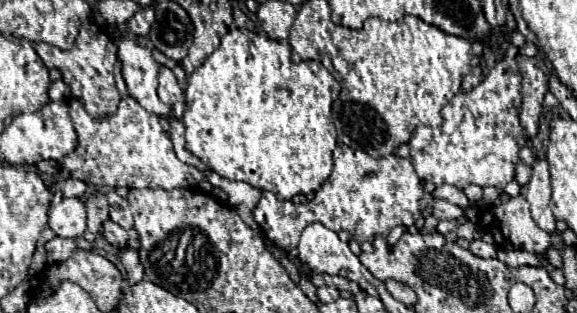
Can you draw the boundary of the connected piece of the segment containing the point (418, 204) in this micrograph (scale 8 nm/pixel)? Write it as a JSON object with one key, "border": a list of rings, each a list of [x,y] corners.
{"border":[[[337,145],[333,151],[333,173],[321,183],[313,201],[295,205],[291,201],[279,201],[273,193],[263,191],[257,207],[253,209],[255,221],[263,227],[267,237],[281,247],[291,251],[297,247],[301,231],[309,223],[323,223],[329,229],[349,231],[357,243],[373,241],[377,235],[389,235],[397,225],[411,225],[419,219],[421,211],[431,207],[433,217],[437,219],[463,219],[463,209],[445,201],[435,199],[429,191],[423,189],[421,179],[417,177],[409,157],[399,157],[395,153],[375,159],[361,149],[351,149],[347,145]]]}

